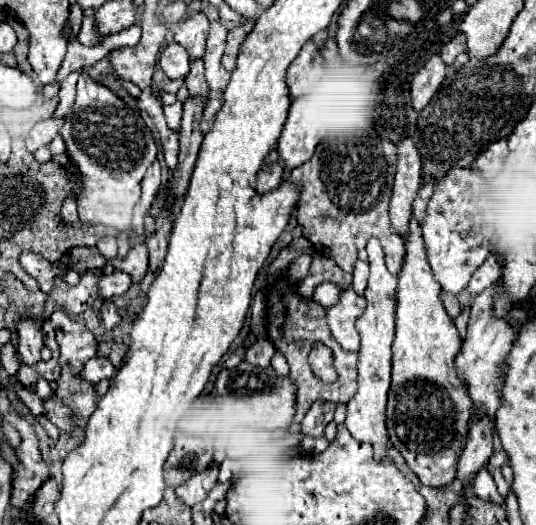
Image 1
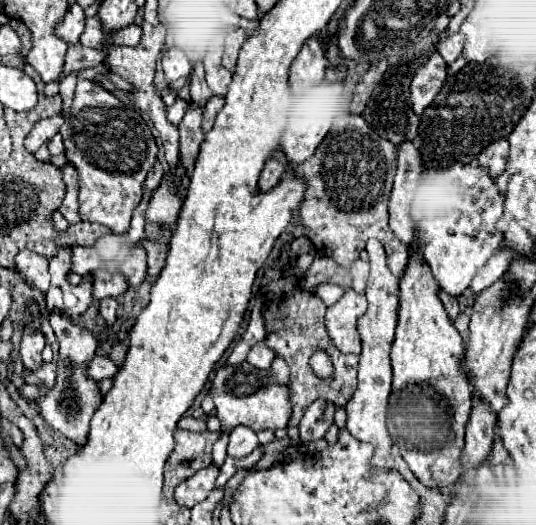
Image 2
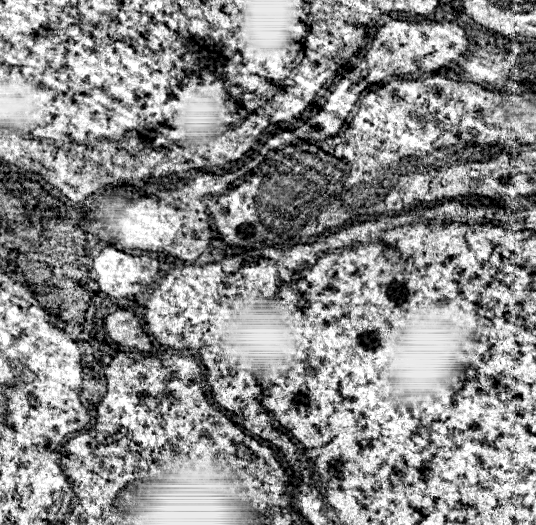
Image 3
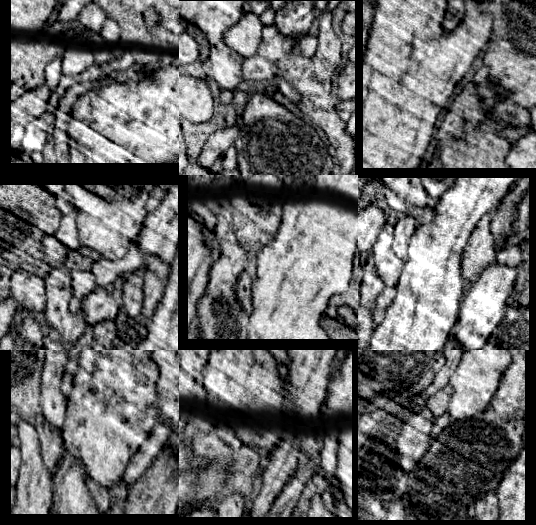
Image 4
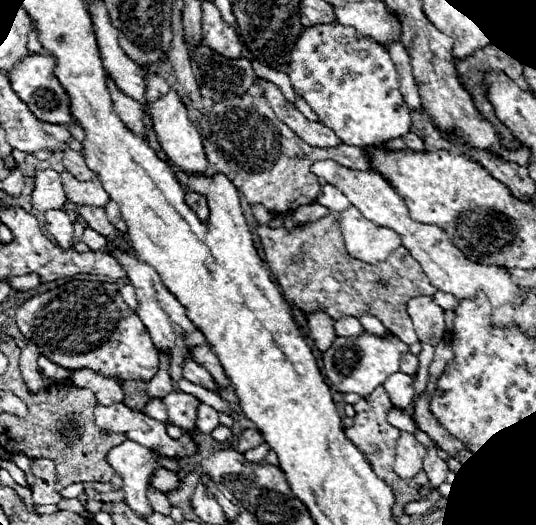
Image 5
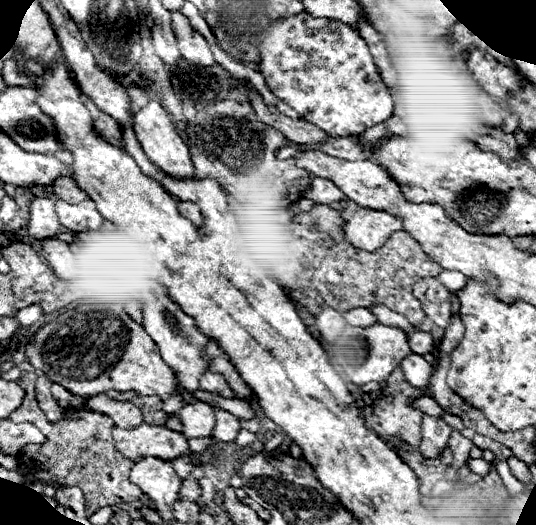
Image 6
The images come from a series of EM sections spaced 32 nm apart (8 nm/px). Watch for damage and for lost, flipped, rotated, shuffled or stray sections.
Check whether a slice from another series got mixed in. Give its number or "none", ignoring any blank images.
3

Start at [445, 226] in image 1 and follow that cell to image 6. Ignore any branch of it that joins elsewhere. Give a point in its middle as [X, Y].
[323, 70]

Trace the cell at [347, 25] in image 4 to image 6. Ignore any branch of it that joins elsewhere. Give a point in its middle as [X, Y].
[9, 207]

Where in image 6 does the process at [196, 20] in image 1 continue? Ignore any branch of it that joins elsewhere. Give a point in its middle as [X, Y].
[43, 222]

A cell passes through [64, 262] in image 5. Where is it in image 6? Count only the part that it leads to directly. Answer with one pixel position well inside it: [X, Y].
[30, 281]

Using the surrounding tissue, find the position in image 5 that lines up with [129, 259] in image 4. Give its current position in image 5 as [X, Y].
[163, 356]

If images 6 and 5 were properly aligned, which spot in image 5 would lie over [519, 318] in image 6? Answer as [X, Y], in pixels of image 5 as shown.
[510, 349]

